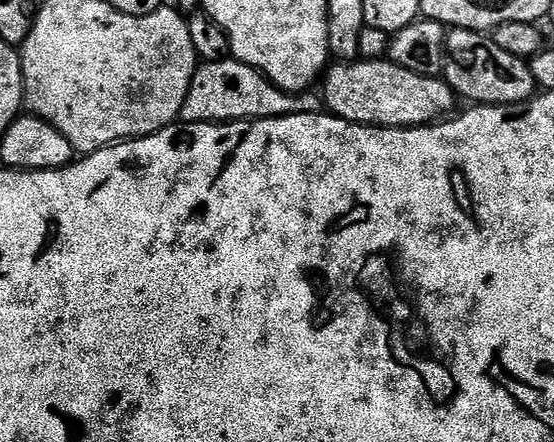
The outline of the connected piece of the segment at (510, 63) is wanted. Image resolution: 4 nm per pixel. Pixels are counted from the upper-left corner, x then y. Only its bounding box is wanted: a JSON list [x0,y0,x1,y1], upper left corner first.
[443,28,538,105]

